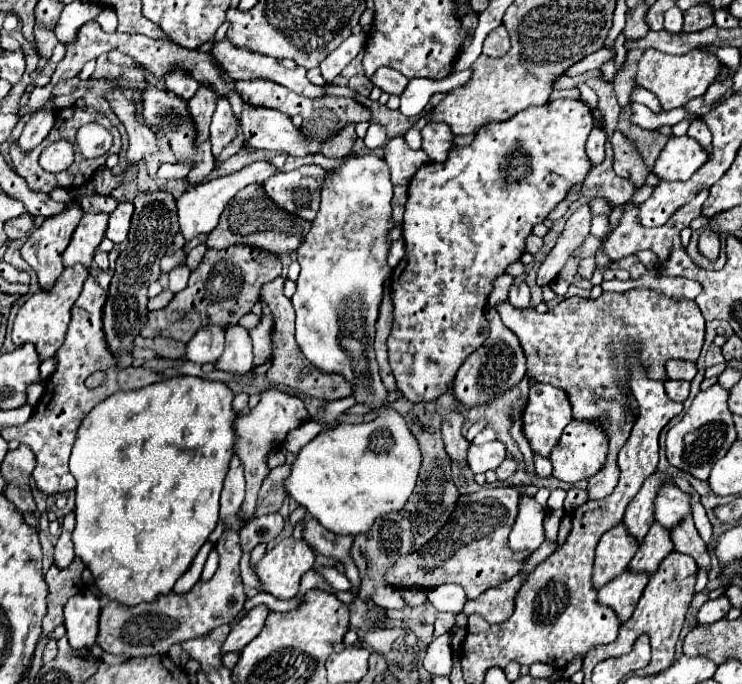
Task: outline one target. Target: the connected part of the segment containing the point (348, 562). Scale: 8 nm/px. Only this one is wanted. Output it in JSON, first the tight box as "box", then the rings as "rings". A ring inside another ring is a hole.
{"box":[302,515,360,585],"rings":[[[306,515],[304,517],[304,531],[302,537],[304,541],[308,541],[310,547],[314,547],[318,553],[326,555],[326,557],[336,557],[344,563],[344,573],[346,577],[352,581],[352,585],[360,585],[360,577],[358,577],[358,569],[354,565],[354,561],[350,559],[350,545],[352,545],[352,537],[350,535],[334,535],[332,531],[324,529],[314,517]]]}

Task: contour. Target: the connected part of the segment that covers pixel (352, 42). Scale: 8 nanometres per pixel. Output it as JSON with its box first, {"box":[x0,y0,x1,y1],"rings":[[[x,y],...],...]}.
{"box":[320,37,366,83],"rings":[[[348,37],[338,49],[334,49],[322,63],[320,63],[320,71],[326,83],[332,83],[336,75],[340,75],[340,71],[362,51],[366,37]]]}

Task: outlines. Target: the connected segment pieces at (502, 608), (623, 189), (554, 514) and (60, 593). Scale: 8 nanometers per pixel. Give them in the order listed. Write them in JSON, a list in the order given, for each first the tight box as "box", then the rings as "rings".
[{"box":[464,571,532,623],"rings":[[[522,571],[516,577],[496,585],[494,589],[486,589],[480,597],[472,599],[466,603],[464,607],[464,615],[480,615],[484,617],[488,623],[502,623],[510,617],[512,609],[514,609],[514,597],[520,589],[520,585],[524,585],[524,581],[528,579],[532,571]]]},{"box":[548,145,636,221],"rings":[[[606,145],[606,157],[604,163],[600,163],[598,167],[592,167],[588,177],[582,181],[582,189],[576,195],[568,195],[560,205],[556,205],[556,209],[548,215],[550,221],[560,219],[572,201],[580,199],[580,197],[602,197],[606,199],[606,203],[610,207],[622,205],[624,201],[628,201],[632,195],[636,193],[636,187],[628,181],[628,179],[620,179],[614,169],[612,169],[612,145]]]},{"box":[544,509,564,541],"rings":[[[556,509],[556,511],[548,511],[548,513],[546,513],[544,529],[546,529],[546,537],[548,537],[550,541],[556,541],[556,537],[558,537],[558,525],[560,525],[562,515],[564,515],[564,509]]]},{"box":[42,557,84,633],"rings":[[[74,557],[72,565],[66,567],[66,569],[58,569],[56,565],[50,567],[50,571],[46,573],[46,585],[48,585],[48,597],[46,597],[46,605],[48,605],[48,613],[44,617],[44,625],[42,625],[42,631],[44,633],[50,633],[54,631],[56,625],[60,625],[64,619],[62,619],[62,609],[64,609],[64,603],[80,593],[82,589],[82,579],[80,579],[80,573],[84,571],[84,563]]]}]

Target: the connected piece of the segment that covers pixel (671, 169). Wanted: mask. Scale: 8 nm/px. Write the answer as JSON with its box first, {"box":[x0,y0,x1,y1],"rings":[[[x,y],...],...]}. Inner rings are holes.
{"box":[652,137,706,181],"rings":[[[670,137],[662,149],[652,173],[660,181],[686,181],[690,179],[700,165],[704,165],[706,153],[692,137]]]}

